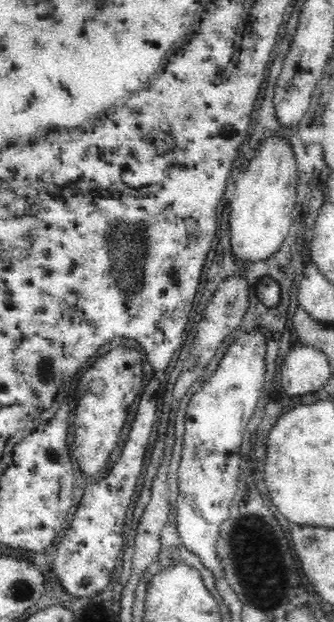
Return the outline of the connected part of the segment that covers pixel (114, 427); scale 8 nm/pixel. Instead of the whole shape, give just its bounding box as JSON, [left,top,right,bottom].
[72,348,145,476]

